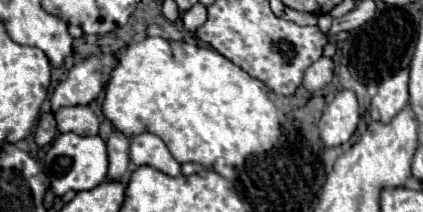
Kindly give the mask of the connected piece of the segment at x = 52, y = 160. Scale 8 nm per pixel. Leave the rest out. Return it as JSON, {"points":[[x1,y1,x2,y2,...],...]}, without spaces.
{"points":[[60,134,48,148,44,158,44,170,50,178,52,190,56,196,66,194,68,190,92,190,104,182,108,172,108,156,106,142,100,136,78,136,78,134]]}

